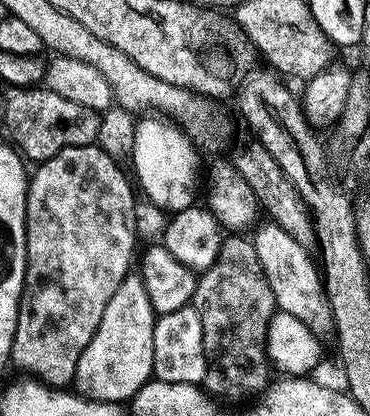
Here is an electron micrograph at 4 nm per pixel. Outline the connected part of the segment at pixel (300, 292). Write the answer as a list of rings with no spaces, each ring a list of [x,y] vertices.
[[[264,224],[264,228],[253,236],[253,243],[257,258],[261,258],[265,278],[269,278],[269,290],[273,290],[276,309],[293,314],[293,318],[302,322],[315,336],[330,337],[333,332],[330,302],[327,300],[327,290],[323,287],[320,269],[311,261],[312,253],[293,242],[293,238],[289,238],[289,234],[285,234],[285,230],[276,224]]]

